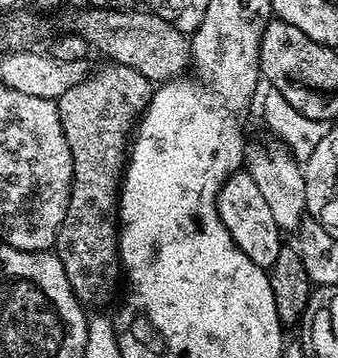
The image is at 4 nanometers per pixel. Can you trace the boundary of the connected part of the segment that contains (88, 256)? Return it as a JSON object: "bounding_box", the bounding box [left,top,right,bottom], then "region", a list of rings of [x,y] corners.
{"bounding_box":[54,62,153,310],"region":[[[115,62],[100,73],[78,82],[58,101],[62,130],[72,155],[72,193],[68,209],[56,235],[54,251],[66,270],[72,293],[81,305],[100,310],[112,300],[116,279],[121,279],[118,243],[118,193],[126,163],[130,137],[148,103],[152,101],[153,81],[138,70]]]}

